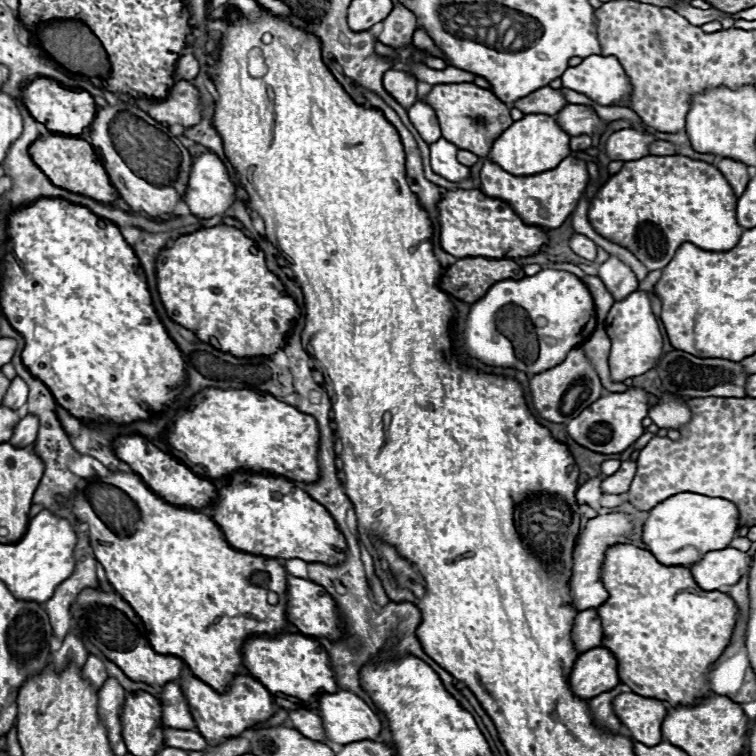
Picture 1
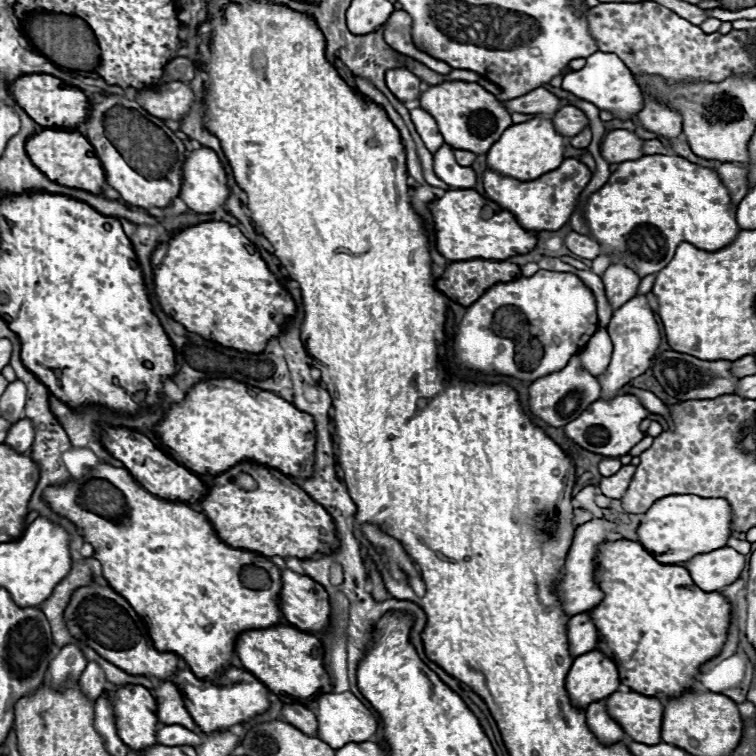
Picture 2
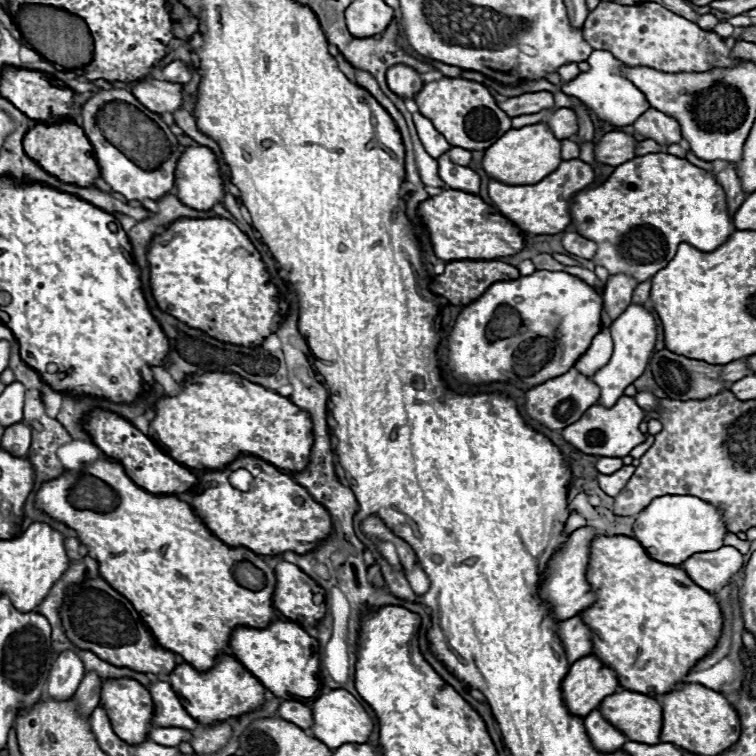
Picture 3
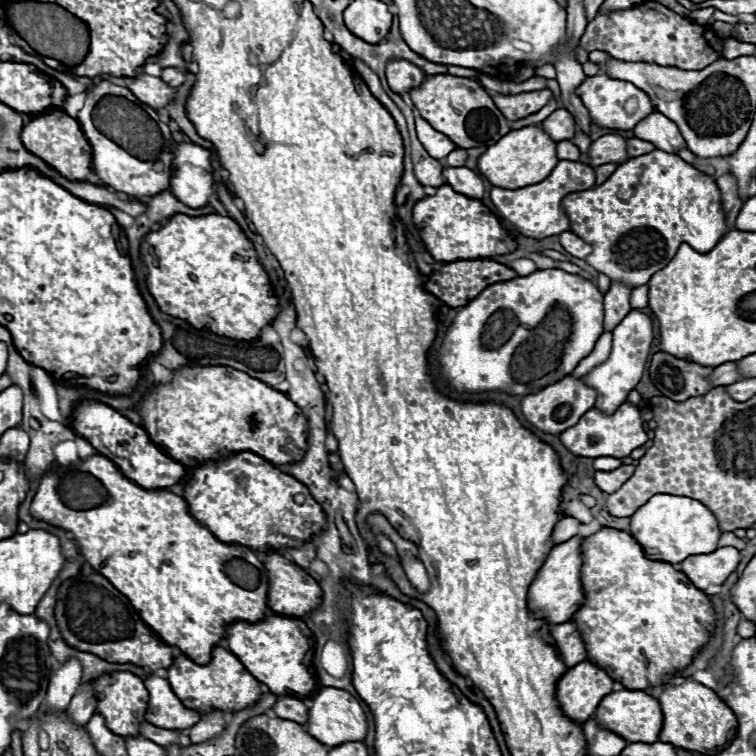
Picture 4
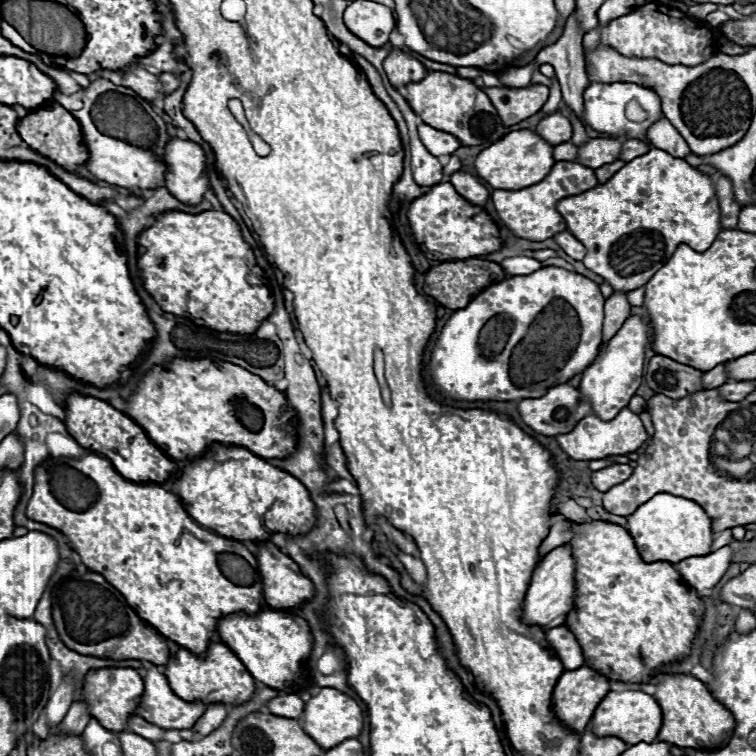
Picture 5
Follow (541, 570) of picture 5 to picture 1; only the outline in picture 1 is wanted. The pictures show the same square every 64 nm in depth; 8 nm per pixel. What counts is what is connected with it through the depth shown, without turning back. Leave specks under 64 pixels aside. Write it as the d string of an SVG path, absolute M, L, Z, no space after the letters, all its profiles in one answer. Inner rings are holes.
M610 512L610 514L596 516L596 518L588 520L586 530L584 530L582 538L578 540L576 550L574 550L574 568L572 568L572 580L570 580L574 606L578 610L598 608L608 600L608 590L604 588L602 578L600 578L604 554L610 546L624 542L620 538L628 538L632 534L632 530L634 530L634 518L630 514L624 514L624 512Z

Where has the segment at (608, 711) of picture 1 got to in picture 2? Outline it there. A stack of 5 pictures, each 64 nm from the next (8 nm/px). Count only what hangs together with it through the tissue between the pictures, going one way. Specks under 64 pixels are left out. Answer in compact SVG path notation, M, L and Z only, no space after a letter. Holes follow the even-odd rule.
M606 698L592 702L586 708L586 718L588 718L590 730L598 736L600 742L614 744L614 742L620 742L624 738L624 730L606 712Z

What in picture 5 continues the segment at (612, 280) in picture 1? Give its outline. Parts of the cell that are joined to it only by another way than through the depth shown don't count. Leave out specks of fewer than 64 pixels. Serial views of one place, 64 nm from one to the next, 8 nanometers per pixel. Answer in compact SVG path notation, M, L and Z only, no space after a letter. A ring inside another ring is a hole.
M612 292L610 298L606 298L606 304L604 304L604 312L606 312L606 318L604 318L604 338L612 338L616 334L616 328L620 328L620 324L624 324L624 320L630 316L630 304L626 300L626 292Z

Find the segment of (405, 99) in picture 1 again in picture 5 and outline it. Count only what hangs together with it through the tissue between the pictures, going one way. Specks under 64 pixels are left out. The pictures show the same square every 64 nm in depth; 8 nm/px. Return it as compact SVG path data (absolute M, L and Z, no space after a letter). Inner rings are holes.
M394 48L388 54L388 60L384 60L384 70L394 88L406 86L410 82L420 82L426 76L426 68L398 48Z

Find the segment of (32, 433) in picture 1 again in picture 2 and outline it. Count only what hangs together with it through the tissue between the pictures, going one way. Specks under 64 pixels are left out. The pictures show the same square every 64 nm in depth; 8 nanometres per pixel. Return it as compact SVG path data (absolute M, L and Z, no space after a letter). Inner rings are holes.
M24 418L12 424L12 428L8 430L8 438L4 440L4 444L12 446L16 452L26 452L34 442L34 422Z

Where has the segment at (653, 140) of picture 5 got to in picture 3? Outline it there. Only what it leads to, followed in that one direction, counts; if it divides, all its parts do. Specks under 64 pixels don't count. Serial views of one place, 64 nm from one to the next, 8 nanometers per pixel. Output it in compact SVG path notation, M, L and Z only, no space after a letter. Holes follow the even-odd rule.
M648 108L636 122L634 122L636 132L644 134L650 140L656 140L658 144L674 144L680 142L680 124L676 118L656 110L656 108Z

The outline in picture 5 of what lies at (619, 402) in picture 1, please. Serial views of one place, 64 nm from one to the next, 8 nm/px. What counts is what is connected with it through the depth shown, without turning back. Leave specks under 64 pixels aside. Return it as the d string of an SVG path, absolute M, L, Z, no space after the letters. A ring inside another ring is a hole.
M622 408L618 412L618 416L612 418L610 422L600 420L596 414L588 414L574 426L572 432L560 434L556 438L558 438L560 448L570 458L574 458L574 460L600 460L600 458L608 458L608 456L626 456L630 452L636 452L648 440L648 434L646 434L638 414L634 414L628 408Z

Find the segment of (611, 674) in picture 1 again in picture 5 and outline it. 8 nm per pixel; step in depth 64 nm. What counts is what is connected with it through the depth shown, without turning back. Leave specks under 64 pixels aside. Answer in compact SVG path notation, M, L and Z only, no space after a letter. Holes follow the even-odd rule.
M580 666L576 670L566 670L554 688L554 712L564 726L582 732L608 692L610 680L594 668Z

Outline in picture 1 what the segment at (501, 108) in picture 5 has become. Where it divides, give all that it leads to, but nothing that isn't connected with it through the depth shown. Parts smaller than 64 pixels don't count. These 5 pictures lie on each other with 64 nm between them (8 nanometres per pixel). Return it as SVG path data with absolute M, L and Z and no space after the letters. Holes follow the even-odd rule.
M550 86L546 88L540 88L520 100L516 100L512 106L520 108L522 112L552 112L552 114L558 114L564 106L566 106L566 98L560 90L554 90Z

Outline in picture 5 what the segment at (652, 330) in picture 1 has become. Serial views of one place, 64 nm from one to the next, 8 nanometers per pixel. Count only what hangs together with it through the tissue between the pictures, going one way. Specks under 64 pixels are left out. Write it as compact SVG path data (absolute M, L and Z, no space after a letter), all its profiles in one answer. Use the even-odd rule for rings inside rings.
M630 316L616 336L608 342L606 352L586 368L580 390L584 396L588 396L592 404L592 412L600 416L602 420L612 420L620 408L628 406L628 400L636 394L640 382L642 382L642 370L644 370L644 358L646 358L646 346L648 346L650 334L648 334L648 322L640 316Z

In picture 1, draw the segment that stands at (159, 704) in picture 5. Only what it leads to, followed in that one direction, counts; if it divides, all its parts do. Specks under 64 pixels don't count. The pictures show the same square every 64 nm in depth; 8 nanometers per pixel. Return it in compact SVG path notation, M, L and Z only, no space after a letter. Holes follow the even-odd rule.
M174 682L166 684L160 692L160 702L162 702L162 720L168 728L192 730L196 726L194 718L190 714L188 702L178 684L174 684Z

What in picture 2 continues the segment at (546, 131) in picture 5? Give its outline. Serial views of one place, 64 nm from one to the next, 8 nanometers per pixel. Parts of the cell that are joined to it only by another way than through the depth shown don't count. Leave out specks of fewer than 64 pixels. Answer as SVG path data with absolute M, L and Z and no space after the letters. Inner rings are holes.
M562 106L552 116L552 120L556 120L556 128L560 128L560 132L564 132L564 136L568 136L568 138L576 136L578 132L582 132L584 128L590 126L586 114L576 106Z

